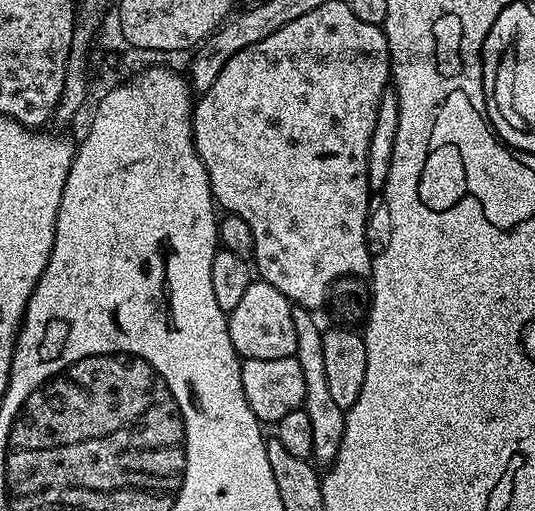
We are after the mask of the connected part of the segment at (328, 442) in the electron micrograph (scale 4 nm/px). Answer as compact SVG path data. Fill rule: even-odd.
M293 308L294 335L298 335L296 344L296 361L302 367L302 379L306 379L306 395L303 409L310 415L310 428L314 438L311 460L317 466L328 467L333 464L340 450L342 435L344 434L344 419L346 410L334 403L326 384L326 366L322 356L322 339L324 338L321 326L316 326L313 310Z

